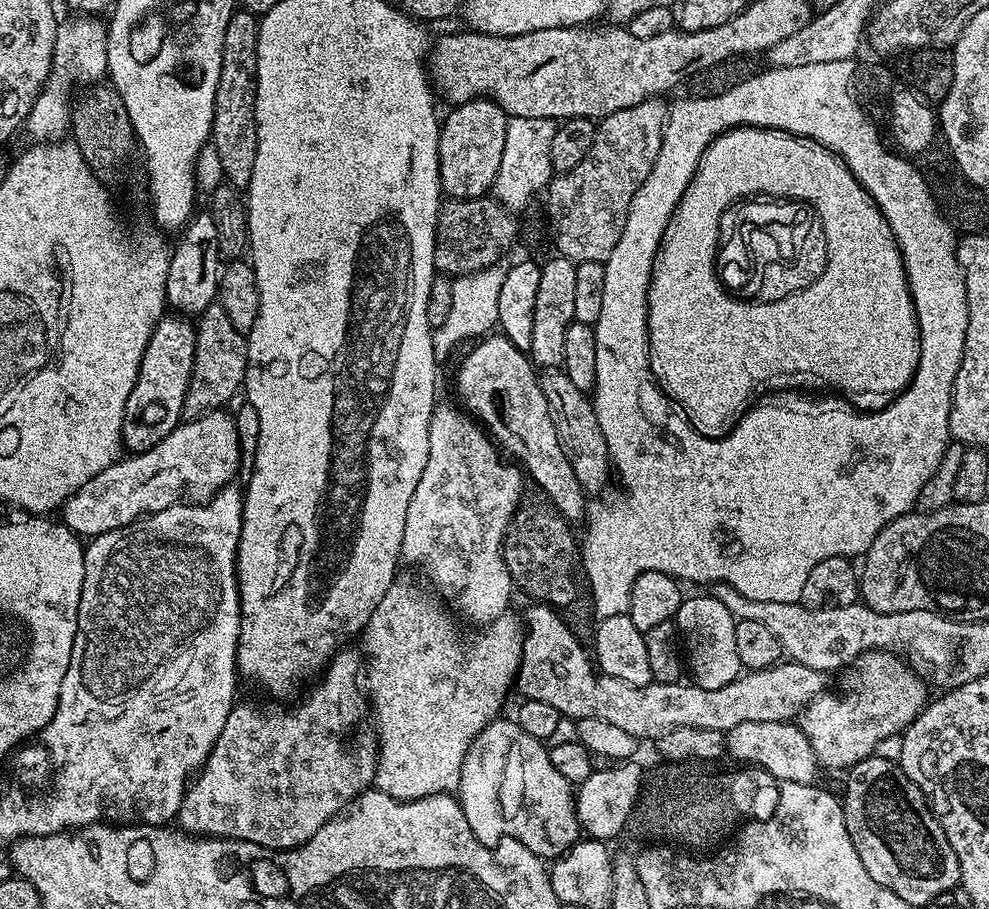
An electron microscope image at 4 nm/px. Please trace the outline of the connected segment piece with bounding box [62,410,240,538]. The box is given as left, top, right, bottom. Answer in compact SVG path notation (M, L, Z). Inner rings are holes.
M228 410L205 412L196 419L185 419L174 431L166 434L158 446L145 452L137 452L116 463L106 466L102 474L94 474L86 486L82 486L62 505L62 523L81 538L100 536L110 530L118 530L124 524L132 524L149 512L166 510L172 504L183 501L185 497L203 502L216 495L222 488L233 483L236 471L240 468L240 432L232 421Z

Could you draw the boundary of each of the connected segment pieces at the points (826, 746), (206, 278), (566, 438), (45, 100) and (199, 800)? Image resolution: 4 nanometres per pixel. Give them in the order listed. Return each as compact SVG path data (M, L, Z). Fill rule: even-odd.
M863 652L856 663L843 673L840 680L841 692L825 690L815 696L798 717L798 727L806 734L816 755L817 765L847 770L860 760L875 753L881 739L899 736L905 728L916 721L918 714L930 703L929 685L915 668L901 657L890 652Z
M197 211L179 233L176 248L170 252L169 273L166 274L167 307L176 314L199 314L217 299L222 259L215 218L211 211Z
M549 368L539 373L542 394L546 394L546 406L552 415L552 421L558 434L558 442L570 458L570 466L574 466L574 474L578 474L578 482L585 493L600 494L608 484L608 475L613 475L612 460L608 456L606 438L602 438L602 430L598 426L598 418L592 409L589 393L578 390L574 382L560 368Z
M72 14L69 20L61 19L56 25L56 41L54 42L54 54L52 55L52 68L41 88L34 106L28 111L26 132L33 136L36 142L60 142L69 135L72 122L72 105L74 97L79 90L95 86L108 75L108 26L105 21L96 14Z
M345 646L328 661L322 675L315 681L317 684L309 690L308 697L297 708L292 708L289 712L263 712L262 709L255 708L252 704L237 703L233 706L226 718L226 726L222 726L222 734L218 734L218 742L210 750L206 762L195 773L194 779L188 785L187 792L184 793L184 801L178 813L179 827L194 836L222 836L229 840L245 840L246 842L254 842L263 848L277 850L297 848L310 838L314 838L314 834L318 834L318 830L322 830L322 826L326 826L326 822L336 819L356 797L369 791L376 779L380 741L376 734L373 717L370 715L370 701L361 681L360 684L356 681L356 675L359 672L361 675L361 653L357 649L355 652L352 646Z

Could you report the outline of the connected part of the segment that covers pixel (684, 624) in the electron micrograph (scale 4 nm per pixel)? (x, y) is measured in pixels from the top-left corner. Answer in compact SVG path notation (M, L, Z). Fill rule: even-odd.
M711 594L689 595L676 611L674 623L680 629L682 648L686 653L686 668L690 673L691 683L698 685L702 690L718 690L742 675L738 650L734 643L736 621L730 610L722 606L720 599Z

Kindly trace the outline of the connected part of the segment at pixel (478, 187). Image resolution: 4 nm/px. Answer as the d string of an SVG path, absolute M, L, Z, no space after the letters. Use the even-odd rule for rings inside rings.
M487 97L459 104L450 111L441 123L439 136L441 189L451 199L485 196L495 187L510 118Z

